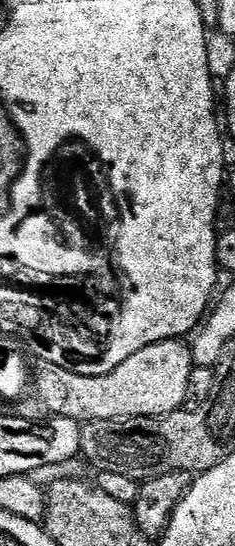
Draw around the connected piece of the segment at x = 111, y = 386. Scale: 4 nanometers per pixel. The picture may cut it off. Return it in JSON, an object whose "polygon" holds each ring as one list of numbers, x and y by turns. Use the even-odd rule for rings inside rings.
{"polygon":[[160,339,154,345,145,345,136,350,136,352,121,366,115,367,109,374,95,375,94,377,84,377,81,374,72,373,67,371,63,367,53,365,51,362,44,359,38,360,37,366,35,364,31,369,31,385,34,389,37,388,37,397,26,396,24,400,20,402,21,409,19,409,20,416,30,419,49,419,56,417,66,417,67,419,73,419,80,423,88,423,91,421,119,421,122,419,128,419,130,417,166,417,169,413,178,412,185,405,185,396,187,395,187,387,191,383,191,371,194,369,193,350,184,340,181,339]]}

